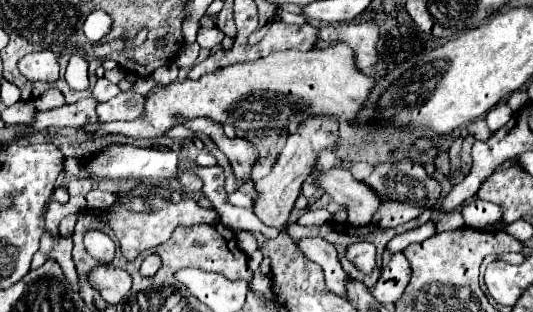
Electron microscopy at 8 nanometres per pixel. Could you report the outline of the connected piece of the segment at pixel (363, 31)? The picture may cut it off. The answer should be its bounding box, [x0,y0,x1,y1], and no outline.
[316,23,378,69]

